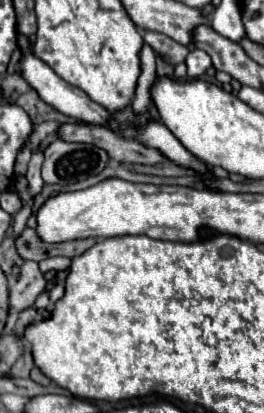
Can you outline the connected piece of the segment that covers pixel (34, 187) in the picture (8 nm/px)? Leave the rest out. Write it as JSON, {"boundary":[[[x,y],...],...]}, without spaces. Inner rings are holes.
{"boundary":[[[34,149],[32,151],[32,159],[30,159],[30,165],[28,165],[28,173],[26,173],[26,179],[28,179],[28,193],[30,195],[38,195],[42,191],[42,177],[40,177],[40,167],[42,167],[42,161],[44,161],[44,151],[40,149]]]}

